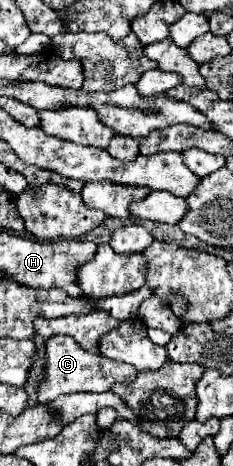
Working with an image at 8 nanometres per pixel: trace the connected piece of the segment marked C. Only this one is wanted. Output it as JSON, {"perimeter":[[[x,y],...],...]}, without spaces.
{"perimeter":[[[53,336],[45,342],[45,348],[47,348],[47,368],[45,368],[45,380],[41,382],[39,388],[41,404],[49,404],[57,396],[71,392],[107,392],[117,382],[131,384],[131,380],[135,380],[135,376],[139,374],[137,368],[131,368],[131,364],[85,352],[69,336]]]}

